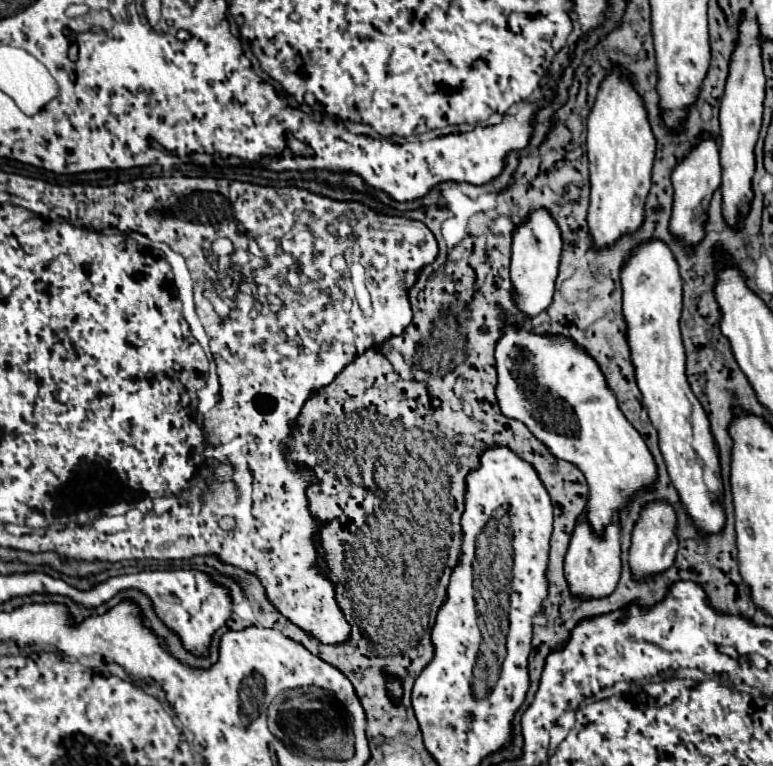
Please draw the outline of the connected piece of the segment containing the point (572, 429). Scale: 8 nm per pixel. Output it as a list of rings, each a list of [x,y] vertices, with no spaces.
[[[504,320],[504,324],[502,324],[502,336],[500,336],[498,342],[496,342],[494,358],[496,358],[496,370],[498,370],[498,382],[496,382],[496,390],[494,390],[494,392],[496,392],[496,400],[498,400],[498,408],[500,408],[502,416],[512,418],[512,420],[520,420],[524,426],[528,426],[528,430],[536,436],[536,440],[540,440],[540,442],[544,442],[544,446],[548,446],[548,450],[550,450],[552,456],[562,458],[562,460],[566,460],[566,462],[574,462],[574,464],[584,472],[586,482],[588,482],[588,486],[590,486],[586,516],[588,516],[592,528],[594,528],[596,532],[602,532],[604,526],[608,526],[610,522],[618,520],[618,510],[630,500],[630,496],[632,496],[636,490],[640,490],[640,488],[644,488],[644,486],[648,486],[648,484],[654,482],[654,478],[656,478],[656,464],[654,464],[654,458],[652,458],[652,454],[648,452],[648,446],[644,444],[642,436],[634,430],[634,426],[626,420],[624,412],[620,410],[618,400],[616,400],[614,392],[610,390],[608,382],[604,382],[604,372],[600,370],[598,362],[596,362],[590,354],[584,354],[584,350],[580,350],[580,346],[576,346],[576,342],[572,342],[572,338],[564,338],[564,334],[536,334],[536,332],[532,332],[530,328],[526,328],[524,324],[510,324],[510,322],[506,322],[506,320]]]

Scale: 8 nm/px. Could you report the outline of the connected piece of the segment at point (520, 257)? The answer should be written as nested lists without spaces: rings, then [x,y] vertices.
[[[538,208],[528,214],[528,218],[514,228],[512,232],[512,264],[510,264],[510,276],[514,286],[514,300],[520,306],[522,312],[526,312],[530,318],[544,312],[554,294],[554,280],[558,274],[562,254],[562,234],[552,218],[552,214],[546,208]]]

